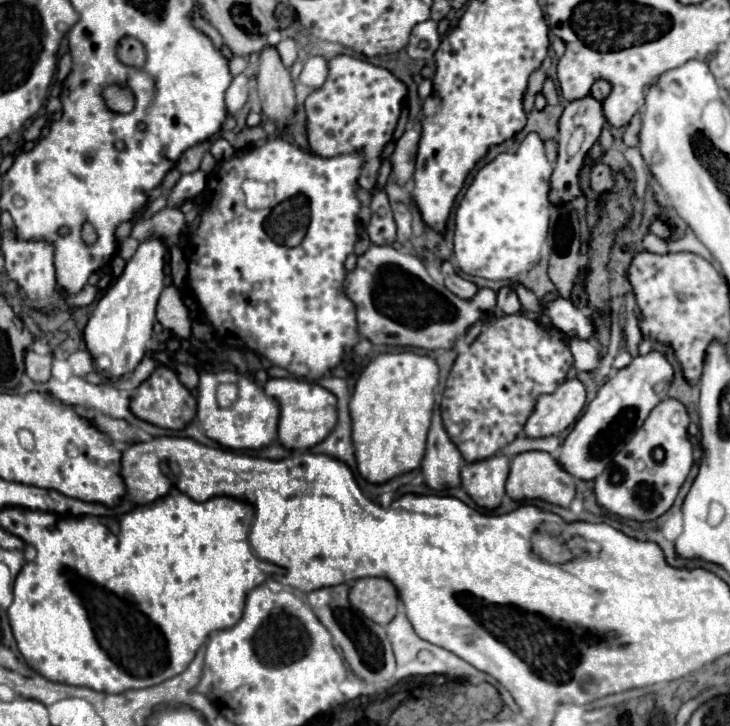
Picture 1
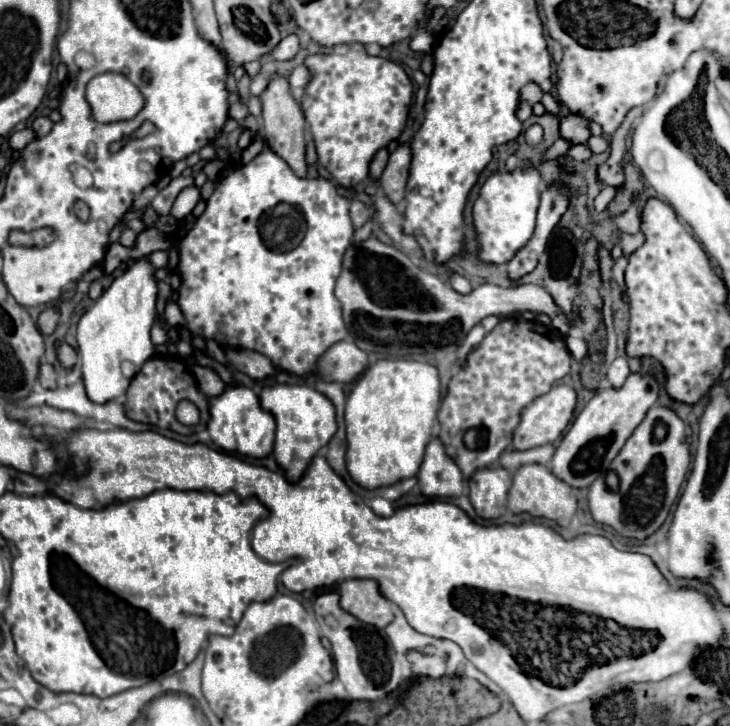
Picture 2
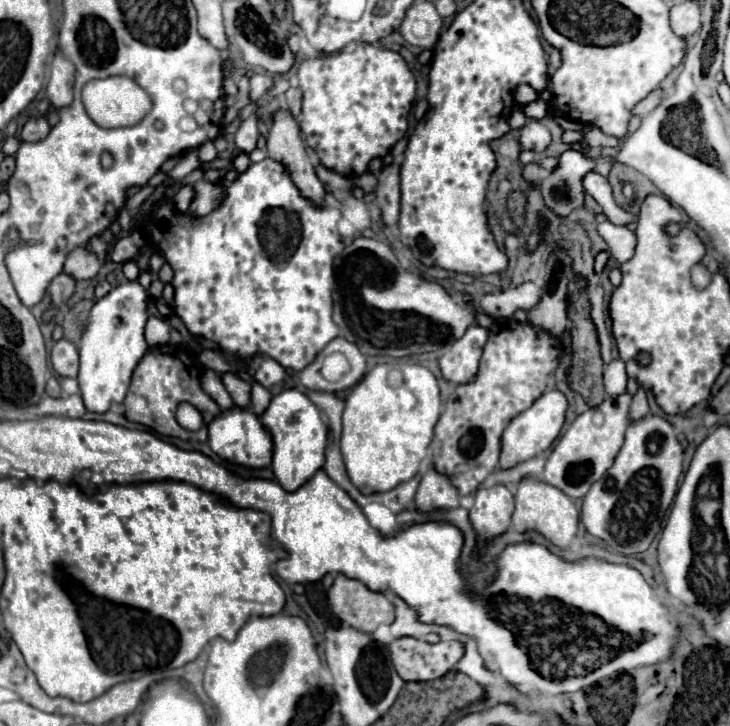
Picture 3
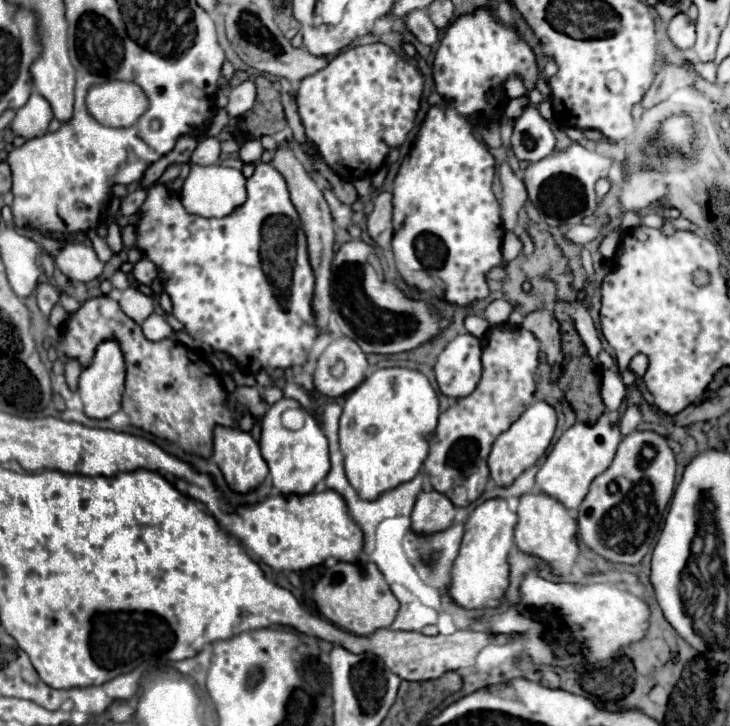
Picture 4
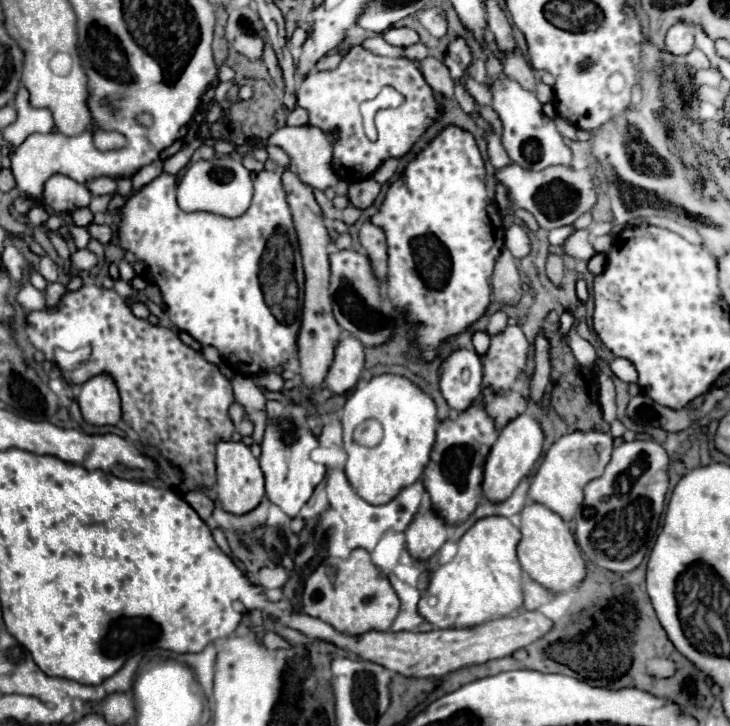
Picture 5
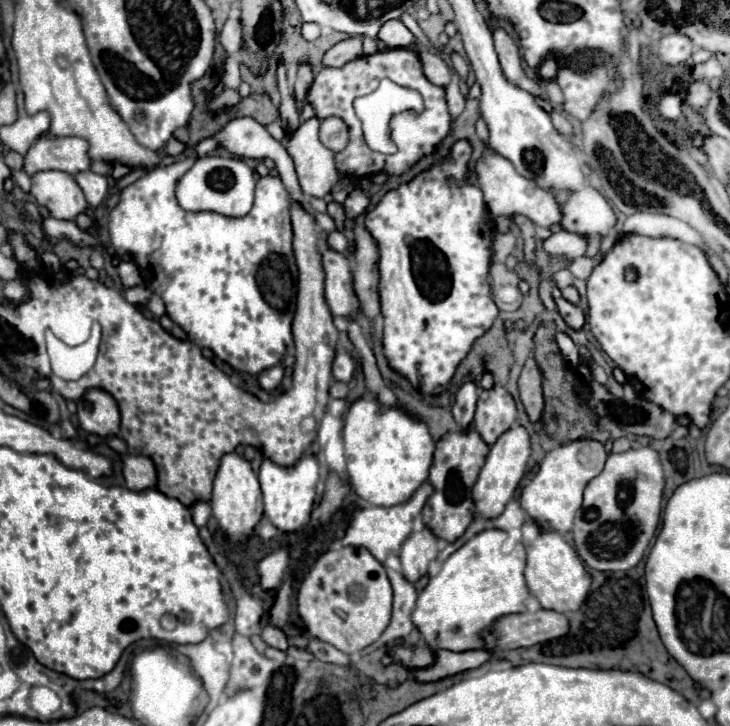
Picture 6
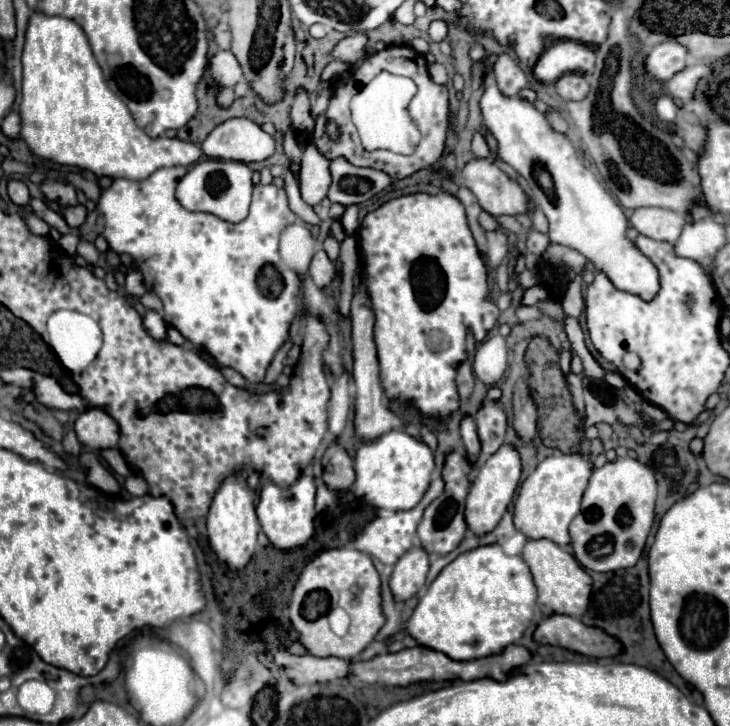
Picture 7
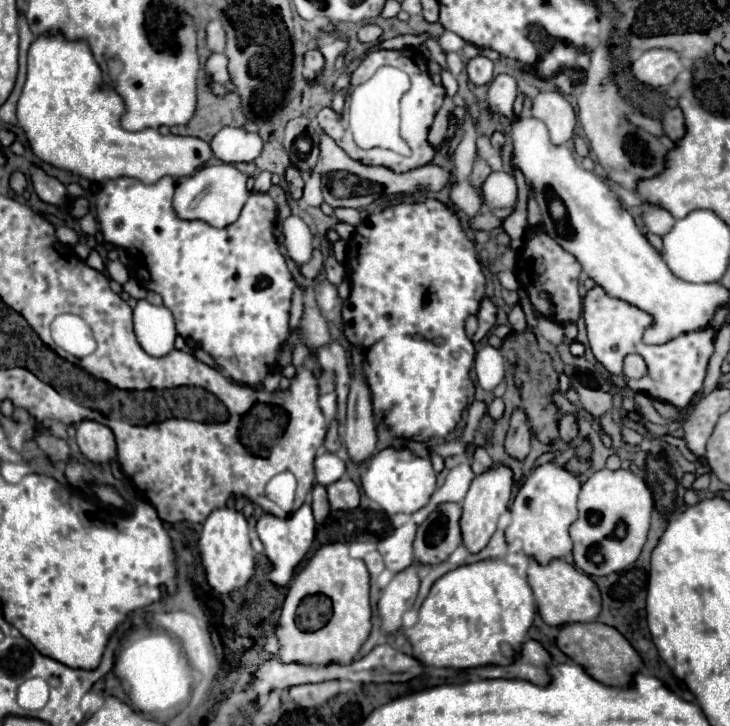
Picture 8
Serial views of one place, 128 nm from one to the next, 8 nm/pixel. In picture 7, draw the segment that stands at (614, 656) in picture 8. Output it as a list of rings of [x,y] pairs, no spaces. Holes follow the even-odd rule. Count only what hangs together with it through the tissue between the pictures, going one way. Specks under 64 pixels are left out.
[[[562,614],[544,616],[538,622],[532,638],[540,644],[562,646],[592,658],[614,658],[620,652],[620,644],[616,642],[616,638],[604,634],[598,628],[584,626],[572,616]]]

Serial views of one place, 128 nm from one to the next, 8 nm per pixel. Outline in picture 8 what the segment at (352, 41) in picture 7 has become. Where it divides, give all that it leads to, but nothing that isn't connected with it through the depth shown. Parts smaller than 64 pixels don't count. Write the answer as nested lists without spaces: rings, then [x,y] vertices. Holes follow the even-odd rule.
[[[364,24],[358,28],[358,40],[360,42],[376,42],[380,38],[382,30],[376,24]]]

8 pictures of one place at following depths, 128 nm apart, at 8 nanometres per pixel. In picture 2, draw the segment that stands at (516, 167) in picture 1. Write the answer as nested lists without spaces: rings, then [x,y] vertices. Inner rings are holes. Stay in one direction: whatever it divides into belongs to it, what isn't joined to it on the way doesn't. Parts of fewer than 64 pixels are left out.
[[[534,124],[534,126],[530,126],[530,128],[524,132],[524,136],[526,136],[526,144],[532,146],[532,148],[536,148],[536,146],[540,144],[540,140],[542,140],[542,128]],[[524,162],[520,164],[514,172],[492,172],[486,182],[480,186],[480,194],[472,206],[472,218],[474,218],[474,230],[476,230],[476,240],[480,244],[478,248],[478,260],[484,264],[506,264],[508,260],[512,260],[512,256],[524,248],[524,244],[528,244],[528,240],[532,238],[532,232],[536,228],[536,212],[538,212],[538,204],[540,204],[540,172]]]

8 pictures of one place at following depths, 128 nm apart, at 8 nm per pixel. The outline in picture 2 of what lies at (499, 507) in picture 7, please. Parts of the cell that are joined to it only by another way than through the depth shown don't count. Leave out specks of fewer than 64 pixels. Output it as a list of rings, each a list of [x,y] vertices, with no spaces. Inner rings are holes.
[[[554,386],[548,394],[542,394],[540,398],[536,398],[524,412],[522,412],[522,420],[518,424],[518,428],[514,430],[514,440],[512,446],[516,450],[528,450],[534,446],[542,446],[542,444],[552,444],[554,440],[558,440],[562,436],[562,432],[566,430],[566,426],[570,424],[572,416],[574,416],[574,408],[578,402],[578,394],[572,386]]]

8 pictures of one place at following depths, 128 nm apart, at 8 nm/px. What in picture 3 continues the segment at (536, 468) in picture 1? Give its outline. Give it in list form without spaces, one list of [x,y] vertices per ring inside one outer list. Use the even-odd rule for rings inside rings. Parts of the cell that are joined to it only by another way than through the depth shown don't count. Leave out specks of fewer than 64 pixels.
[[[524,476],[518,484],[514,500],[516,500],[516,508],[514,508],[514,514],[512,514],[512,526],[518,532],[538,530],[542,536],[546,536],[558,548],[568,548],[570,546],[570,540],[574,538],[576,528],[578,528],[580,512],[578,512],[574,500],[568,494],[560,492],[560,488],[554,488],[540,478]]]

